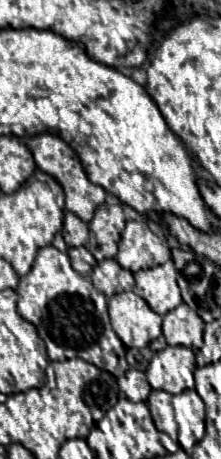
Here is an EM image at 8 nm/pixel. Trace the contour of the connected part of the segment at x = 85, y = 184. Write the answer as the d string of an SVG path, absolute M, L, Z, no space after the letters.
M38 134L38 136L32 136L28 138L28 146L34 154L34 160L36 160L36 166L54 176L62 188L64 188L64 194L66 194L66 210L74 212L80 220L84 222L90 222L94 218L94 212L96 208L106 202L106 192L102 186L96 186L90 182L88 174L86 174L86 168L82 166L82 160L78 158L78 154L74 152L74 148L66 142L62 142L62 138L58 138L56 134Z

